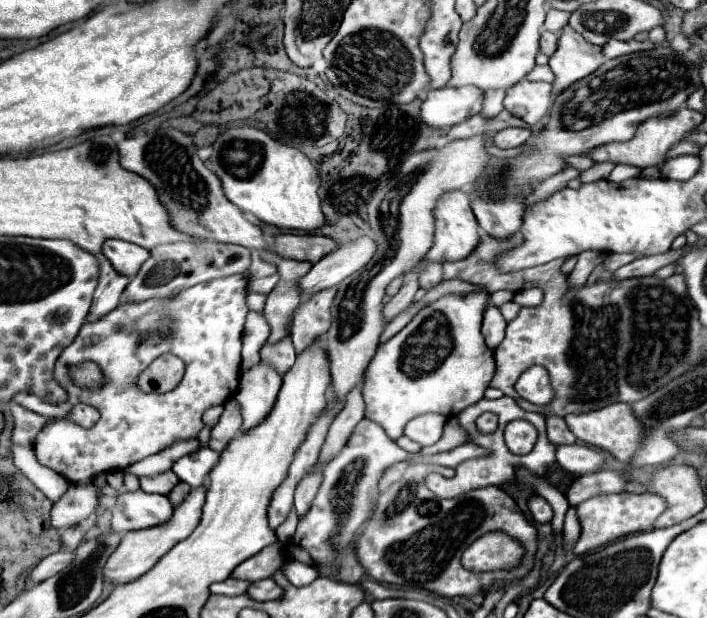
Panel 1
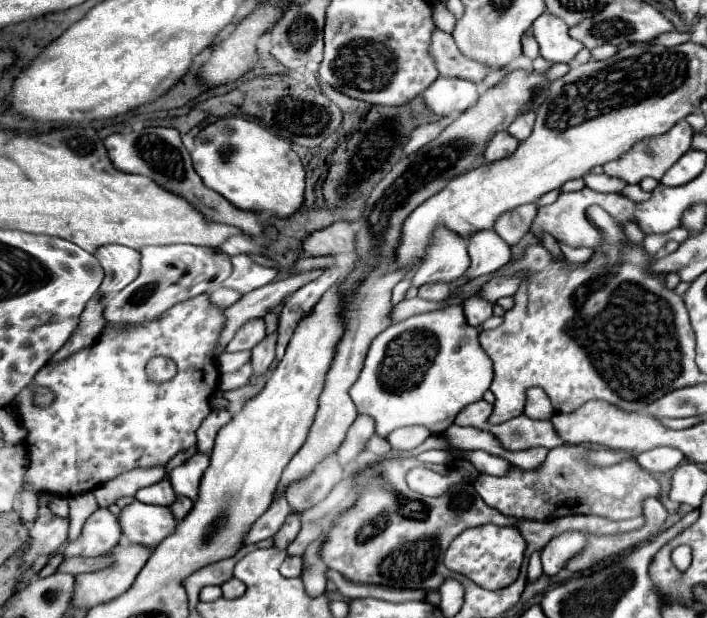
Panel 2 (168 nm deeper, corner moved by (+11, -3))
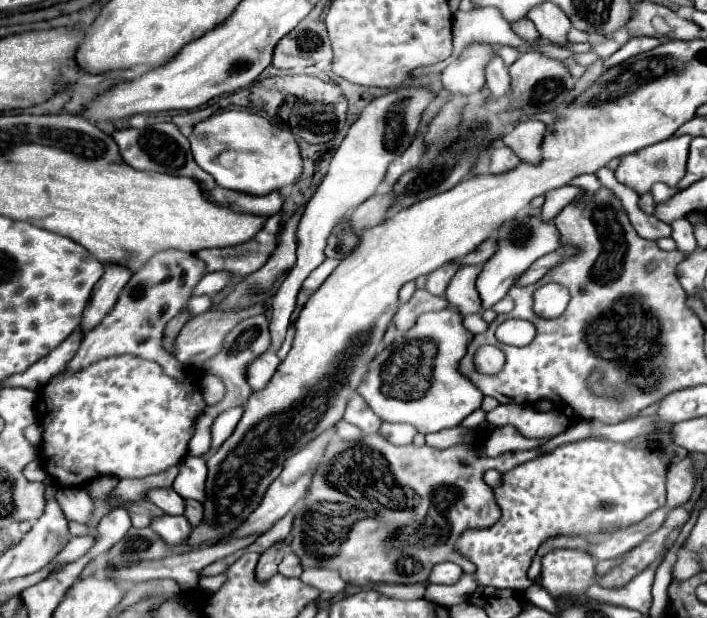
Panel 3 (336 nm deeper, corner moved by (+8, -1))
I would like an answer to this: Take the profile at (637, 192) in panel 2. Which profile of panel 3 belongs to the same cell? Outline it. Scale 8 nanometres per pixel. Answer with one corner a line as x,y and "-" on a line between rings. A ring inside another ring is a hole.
656,183
656,185
652,187
652,197
656,199
656,203
660,203
660,201
666,201
666,197
672,197
676,191
678,191
678,189
672,189
672,187
668,187
668,185

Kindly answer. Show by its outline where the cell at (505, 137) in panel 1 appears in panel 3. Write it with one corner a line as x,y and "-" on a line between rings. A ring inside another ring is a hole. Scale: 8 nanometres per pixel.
496,145
490,155
488,171
490,173
504,173
508,169
514,169
518,163
520,163
520,159
516,157
516,153
512,153
512,149
508,149
506,145

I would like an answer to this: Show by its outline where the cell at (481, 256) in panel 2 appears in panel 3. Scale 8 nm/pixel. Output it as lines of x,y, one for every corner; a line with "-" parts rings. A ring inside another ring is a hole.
462,265
446,289
446,299
462,315
480,313
480,297
476,293
476,279
482,265

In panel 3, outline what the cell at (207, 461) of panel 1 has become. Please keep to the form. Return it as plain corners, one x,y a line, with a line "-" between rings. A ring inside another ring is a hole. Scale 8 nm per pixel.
184,457
180,463
180,473
174,481
174,491
182,499
196,499
204,503
206,493
204,493
204,483
206,483
206,461
202,457

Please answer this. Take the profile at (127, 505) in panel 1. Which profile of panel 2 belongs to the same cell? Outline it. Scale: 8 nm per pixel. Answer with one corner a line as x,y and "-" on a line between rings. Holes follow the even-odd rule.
133,501
121,511
119,523
125,537
145,547
157,547
177,527
177,519
169,507
147,505
139,501

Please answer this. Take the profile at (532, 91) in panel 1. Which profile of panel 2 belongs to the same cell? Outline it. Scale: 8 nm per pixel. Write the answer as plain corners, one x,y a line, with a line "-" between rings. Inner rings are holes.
533,111
523,113
523,115
519,115
519,117
511,123
509,135
513,135
517,141
525,141
525,139
531,135
531,131
533,131
533,123
535,123
535,113
533,113

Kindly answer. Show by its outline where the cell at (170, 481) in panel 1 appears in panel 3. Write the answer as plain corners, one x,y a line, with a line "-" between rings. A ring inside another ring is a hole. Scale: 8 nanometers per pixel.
172,487
150,489
150,491
146,491
146,499
152,501
154,505
158,505
168,515
182,515
184,513
184,499

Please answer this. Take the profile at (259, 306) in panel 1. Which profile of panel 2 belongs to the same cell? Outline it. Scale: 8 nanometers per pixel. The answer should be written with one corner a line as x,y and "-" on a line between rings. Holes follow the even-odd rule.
217,287
215,291
209,293
209,301
211,301
213,305
221,307
221,309
223,309
223,307
229,307
229,305
235,303
239,297
241,297
241,293
233,291
233,289
225,289
225,287

